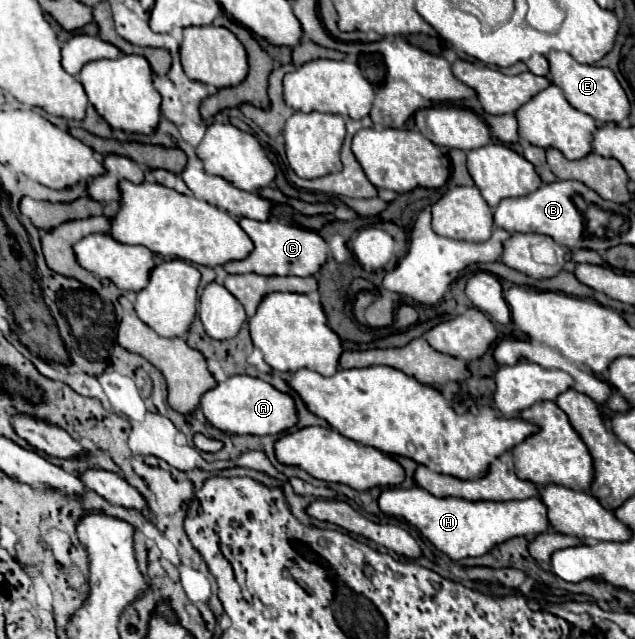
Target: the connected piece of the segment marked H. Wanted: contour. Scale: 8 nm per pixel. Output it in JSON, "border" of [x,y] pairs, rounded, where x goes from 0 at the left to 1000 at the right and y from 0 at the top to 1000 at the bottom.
{"border":[[[611,764],[598,773],[598,798],[617,808],[633,808],[665,840],[671,839],[693,864],[712,876],[734,870],[759,870],[775,861],[778,851],[797,848],[813,839],[844,839],[863,829],[866,817],[860,792],[847,776],[828,782],[751,784],[728,779],[687,779],[674,767],[652,764]]]}

